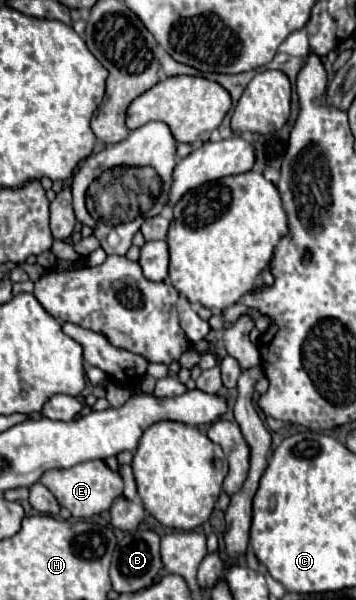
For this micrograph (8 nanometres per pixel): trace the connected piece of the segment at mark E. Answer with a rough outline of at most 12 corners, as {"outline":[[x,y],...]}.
{"outline":[[104,461],[46,471],[40,483],[78,519],[108,511],[124,489]]}

